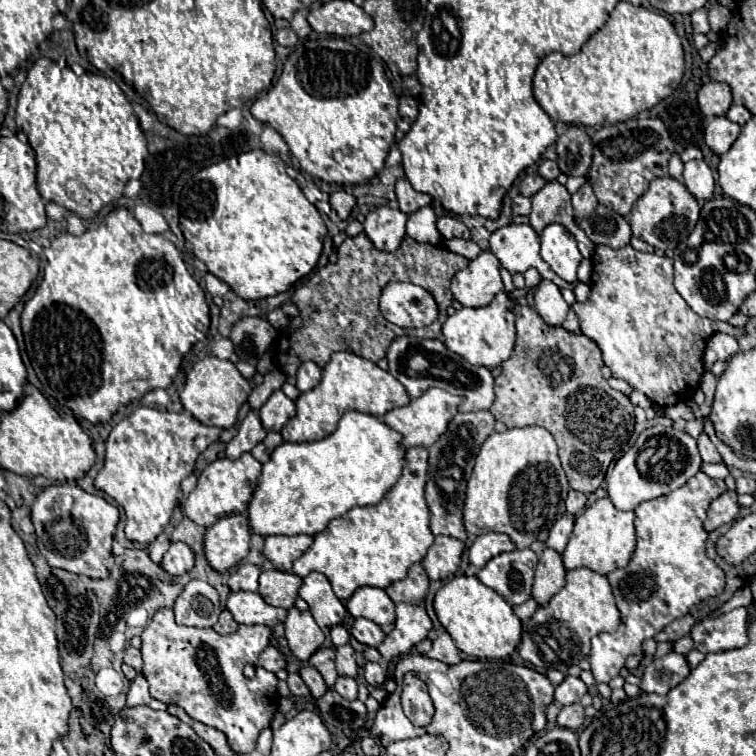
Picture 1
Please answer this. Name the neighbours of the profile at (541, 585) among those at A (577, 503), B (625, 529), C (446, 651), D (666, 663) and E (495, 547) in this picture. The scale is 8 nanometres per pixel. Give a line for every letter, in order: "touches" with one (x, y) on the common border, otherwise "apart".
A: apart
B: touches (563, 563)
C: apart
D: apart
E: apart

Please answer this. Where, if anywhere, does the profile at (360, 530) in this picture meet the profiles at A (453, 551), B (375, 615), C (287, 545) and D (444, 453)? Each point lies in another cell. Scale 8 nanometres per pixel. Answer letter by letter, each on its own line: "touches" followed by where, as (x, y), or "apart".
A: touches (428, 548)
B: touches (364, 586)
C: touches (302, 553)
D: touches (424, 494)

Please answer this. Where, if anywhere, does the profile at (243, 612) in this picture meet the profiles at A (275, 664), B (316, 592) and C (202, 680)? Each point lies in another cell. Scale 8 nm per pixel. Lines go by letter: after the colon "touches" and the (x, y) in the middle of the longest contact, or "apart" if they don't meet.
A: apart
B: apart
C: touches (256, 624)

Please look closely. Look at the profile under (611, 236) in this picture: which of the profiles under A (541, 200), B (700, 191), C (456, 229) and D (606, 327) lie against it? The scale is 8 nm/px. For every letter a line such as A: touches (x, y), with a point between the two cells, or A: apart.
A: touches (586, 235)
B: apart
C: apart
D: touches (612, 248)

